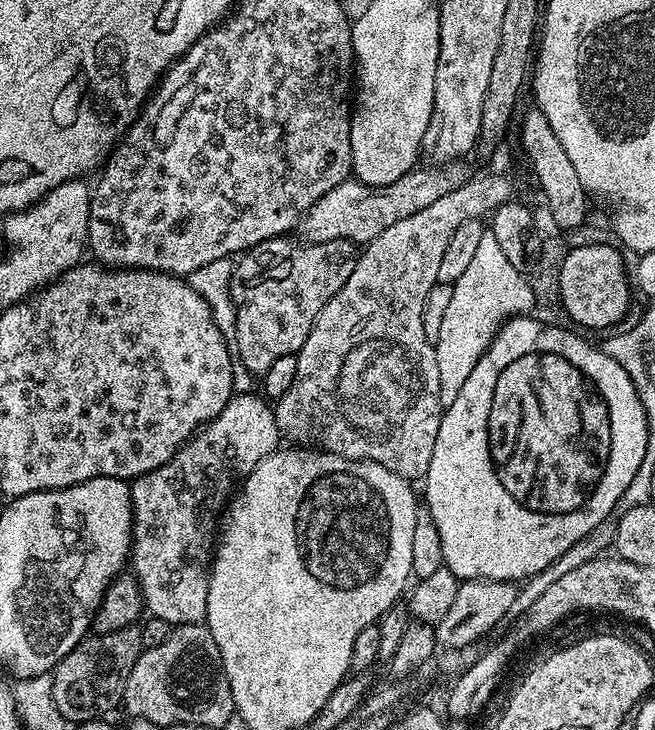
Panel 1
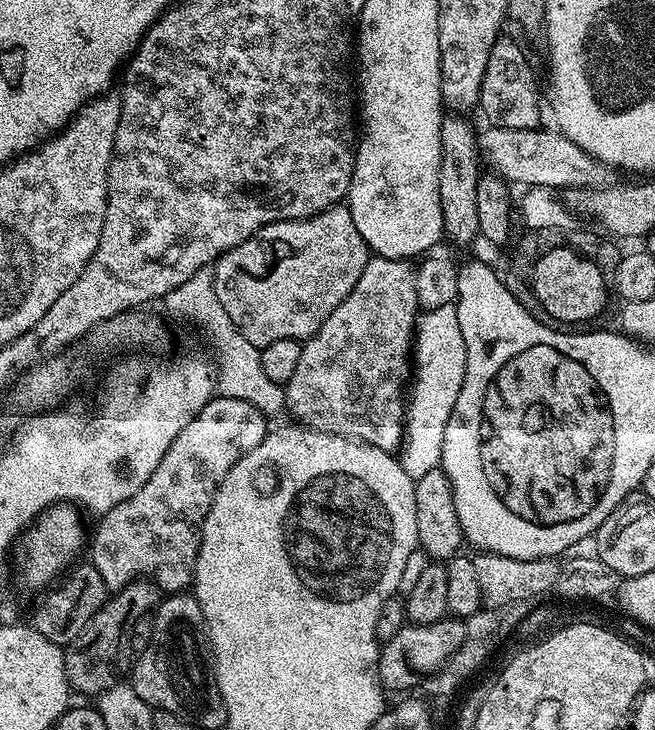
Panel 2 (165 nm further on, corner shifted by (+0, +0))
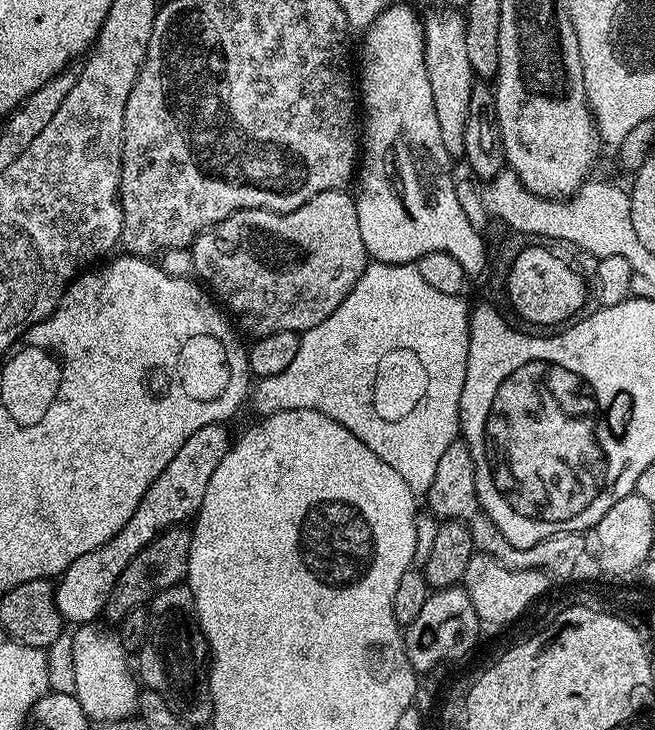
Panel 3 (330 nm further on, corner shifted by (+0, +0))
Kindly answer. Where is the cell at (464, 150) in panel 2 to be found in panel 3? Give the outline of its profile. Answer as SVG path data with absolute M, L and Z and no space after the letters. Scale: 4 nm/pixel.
M441 7L440 12L432 12L423 17L424 57L426 58L426 78L430 78L430 94L434 94L434 114L438 114L438 130L442 130L442 142L448 155L463 157L466 138L466 113L470 110L470 94L474 83L474 73L470 58L466 58L466 26L463 15L453 9Z

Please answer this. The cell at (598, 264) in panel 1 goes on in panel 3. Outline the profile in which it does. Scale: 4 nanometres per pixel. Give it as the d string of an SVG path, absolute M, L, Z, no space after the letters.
M525 246L510 266L507 294L513 310L522 319L532 324L563 325L585 311L584 299L588 294L590 296L590 288L584 285L583 278L562 257L555 256L550 249Z

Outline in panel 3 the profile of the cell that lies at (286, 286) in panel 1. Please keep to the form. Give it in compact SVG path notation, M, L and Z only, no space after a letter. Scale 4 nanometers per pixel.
M339 188L319 192L310 198L310 202L289 212L240 208L213 228L205 228L190 245L190 251L196 267L195 275L211 289L215 299L231 313L234 320L236 315L235 323L240 323L252 338L279 332L299 334L318 326L318 322L326 322L326 318L338 310L346 294L350 294L370 263L362 242L362 230L358 230L355 199Z

